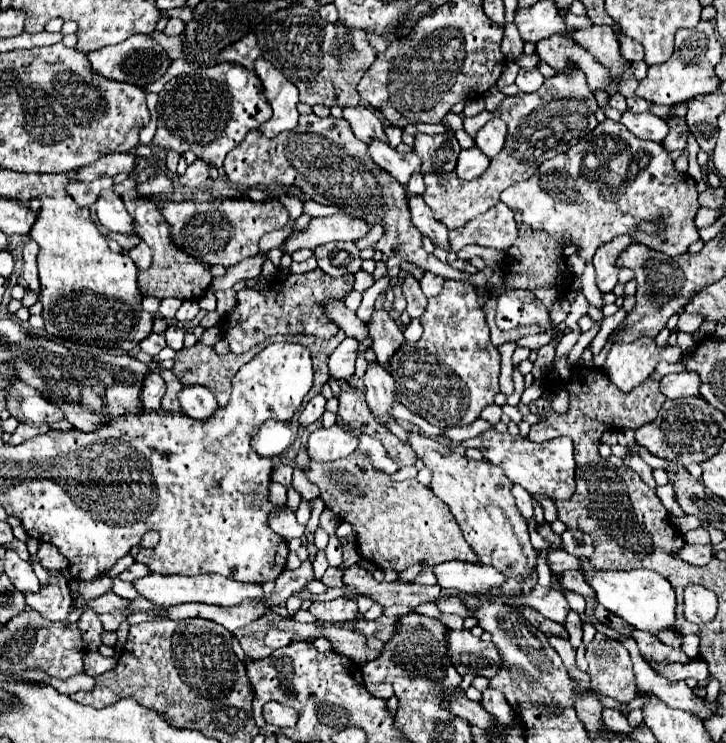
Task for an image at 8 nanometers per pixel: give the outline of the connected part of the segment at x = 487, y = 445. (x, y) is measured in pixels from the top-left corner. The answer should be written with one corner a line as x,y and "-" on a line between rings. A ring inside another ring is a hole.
495,429
483,431
473,439
465,439
463,447
473,447
483,453
483,457
501,465
507,477
527,489
531,495
543,495
549,499
571,499
575,493
575,459
573,459
573,443
569,437
555,437
545,443
533,443
523,437
511,437
509,433
497,433

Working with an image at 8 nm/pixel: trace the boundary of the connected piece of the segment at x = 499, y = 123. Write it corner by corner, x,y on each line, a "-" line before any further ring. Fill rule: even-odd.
495,117
489,123
485,123
479,133
475,135
475,145
489,157
493,159
501,149
503,149
503,141
507,135
507,125
503,119

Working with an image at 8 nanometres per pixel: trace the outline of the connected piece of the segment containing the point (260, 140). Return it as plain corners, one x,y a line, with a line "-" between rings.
313,113
301,115
293,131
279,133
275,139
267,139
259,131
251,131
239,147
229,151
223,169
235,185
293,185
305,195
305,199
313,199
321,205
335,205
347,215
371,225
381,223
385,233
375,243
377,251
387,257
399,255
405,259
407,255
415,255
415,259
423,263
423,233
411,223
405,187
371,161
367,145
359,143
359,139
351,135
351,127
347,127
345,119
321,119

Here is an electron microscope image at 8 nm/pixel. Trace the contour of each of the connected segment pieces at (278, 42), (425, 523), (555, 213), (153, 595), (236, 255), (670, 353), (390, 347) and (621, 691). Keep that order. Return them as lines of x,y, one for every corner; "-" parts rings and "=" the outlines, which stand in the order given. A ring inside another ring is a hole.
291,7
271,15
271,19
255,29
255,35
259,49
263,51
263,59
267,59
273,67
287,75
291,83
297,85
301,103
341,109
359,105
361,99
357,93
357,83
377,55
363,29
355,31
341,21
329,23
309,7
=
357,449
343,459
327,463
311,461
303,473
319,487
325,507
341,521
353,525
363,557
377,563
381,569
405,571
423,559
427,561
427,567
453,559
477,561
477,555
463,539
455,517
429,487
421,485
417,479
407,479
403,483
391,481
387,473
371,465
363,451
=
611,119
599,123
595,131
571,147
567,155
543,163
531,179
511,185
501,193
501,201
513,211
521,211
523,223
529,227
547,231
555,239
567,233
571,243
579,245
579,255
587,261
585,273
581,275
581,291
597,309
603,309
605,303
601,291
595,287
591,259
603,243
617,235
631,235
635,241
655,251
681,255
699,239
693,223
697,211
695,181
675,169
673,159
661,143
635,139
627,127
-
671,217
673,225
663,227
657,235
637,229
643,221
669,221
=
149,573
137,581
133,581
135,591
149,599
157,607
173,607
181,603
207,603
207,605
221,605
231,607
235,603
241,603
243,599
257,599
263,597
263,589
255,587
255,583
235,583
233,579
227,579
223,575
157,575
=
211,199
211,201
163,201
159,205
163,219
169,223
171,241
207,265
231,267
239,261
253,257
259,247
259,239
275,229
285,227
289,221
287,209
279,201
251,201
239,199
=
641,337
633,343
615,343
607,355
603,369
621,391
631,391
651,377
659,361
677,363
679,357
681,349
677,345
659,347
655,339
=
381,293
375,301
375,311
373,311
373,319
367,325
369,335
373,337
373,351
377,355
377,361
391,373
389,361
393,357
393,353
403,345
403,333
399,331
399,327
395,325
395,321
385,313
383,309
383,301
385,295
=
597,633
589,643
585,657
589,661
591,689
595,693
613,697
623,705
629,705
635,699
637,689
631,657
619,641
607,639

